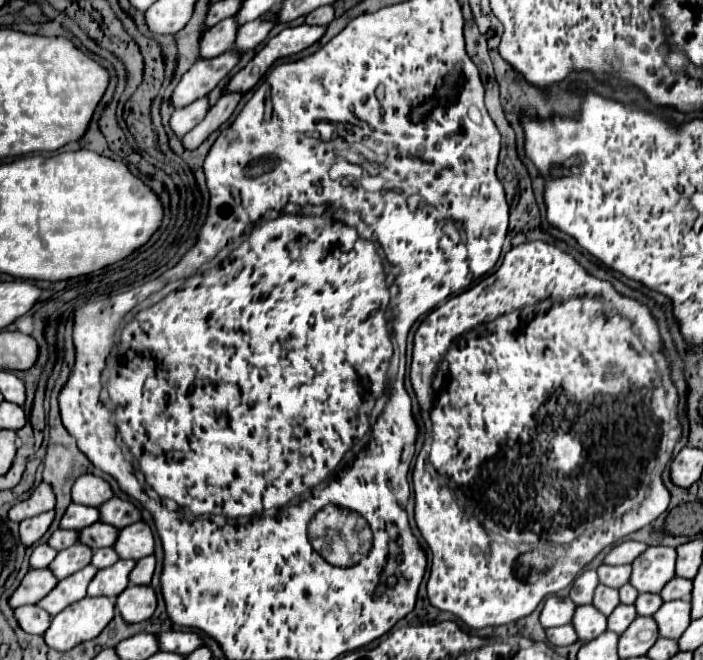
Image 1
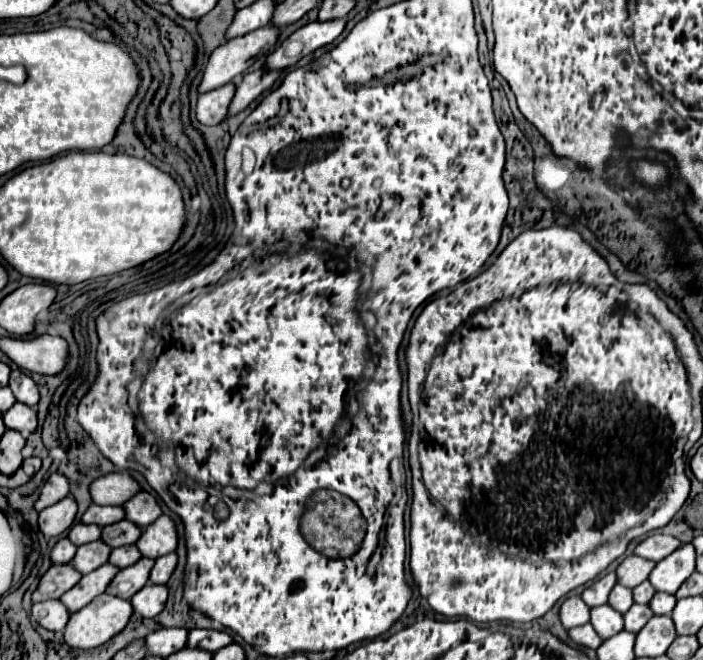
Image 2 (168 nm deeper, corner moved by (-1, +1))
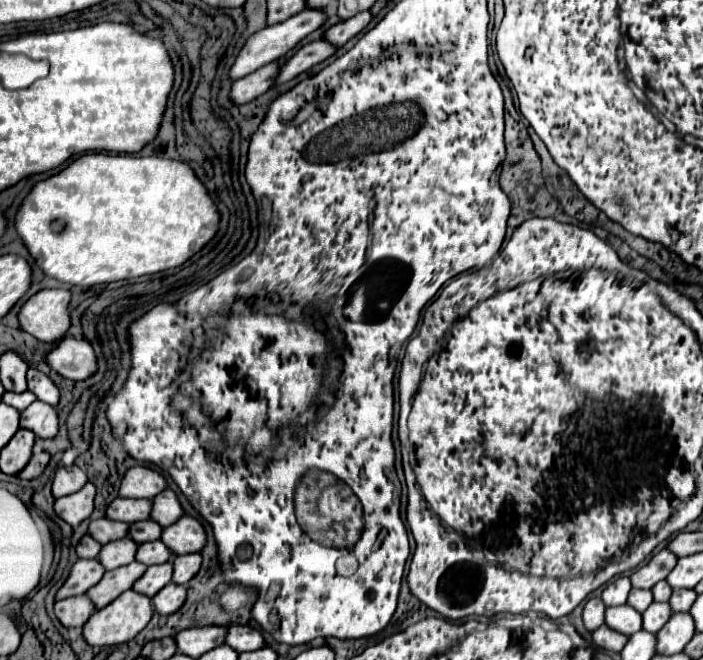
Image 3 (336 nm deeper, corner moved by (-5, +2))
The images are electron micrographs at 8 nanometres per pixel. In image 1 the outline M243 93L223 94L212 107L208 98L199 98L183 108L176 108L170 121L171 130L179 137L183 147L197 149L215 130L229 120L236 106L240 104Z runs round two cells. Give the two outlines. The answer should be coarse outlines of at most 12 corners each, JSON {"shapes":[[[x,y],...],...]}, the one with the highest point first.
{"shapes":[[[243,93],[223,94],[206,117],[181,137],[183,147],[197,149],[226,120]],[[206,97],[174,109],[171,130],[179,137],[193,130],[211,106]]]}

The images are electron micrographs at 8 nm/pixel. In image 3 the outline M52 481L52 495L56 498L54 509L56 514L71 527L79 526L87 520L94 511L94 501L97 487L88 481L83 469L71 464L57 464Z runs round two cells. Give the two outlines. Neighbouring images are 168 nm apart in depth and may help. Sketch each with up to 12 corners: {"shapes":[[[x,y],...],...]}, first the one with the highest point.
{"shapes":[[[57,464],[50,478],[56,499],[79,492],[88,476],[76,464]],[[96,490],[79,492],[57,498],[56,514],[71,527],[92,516]]]}

